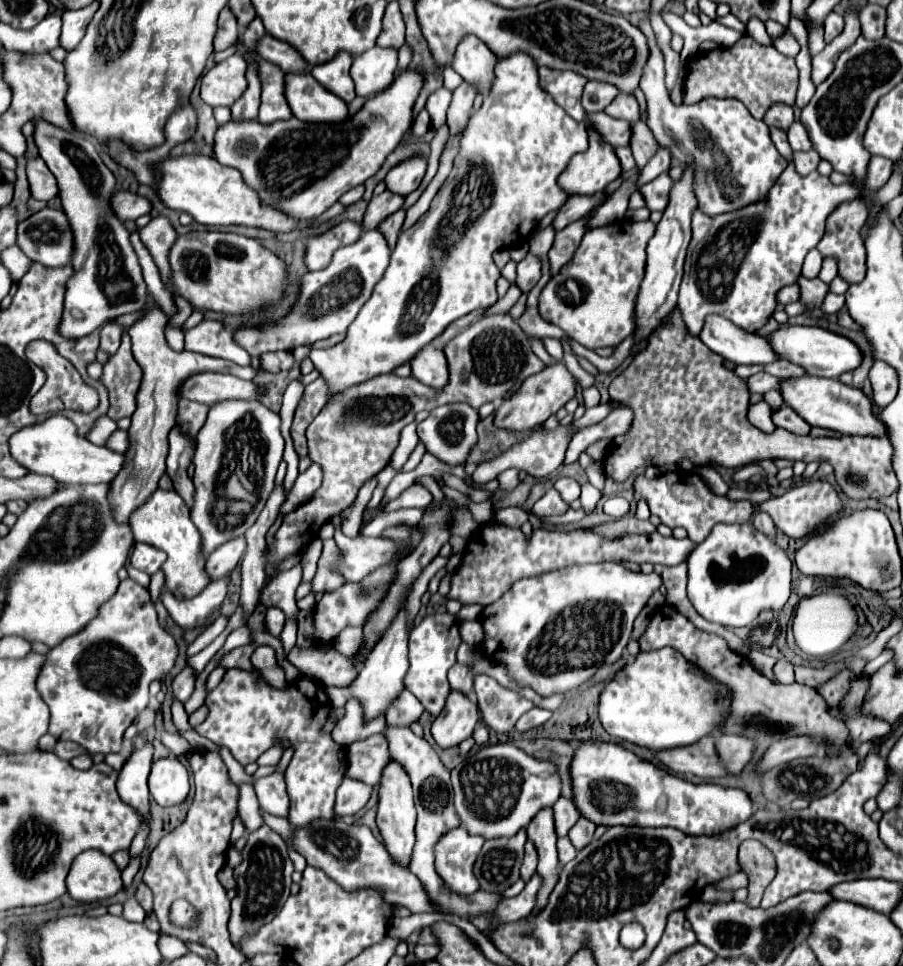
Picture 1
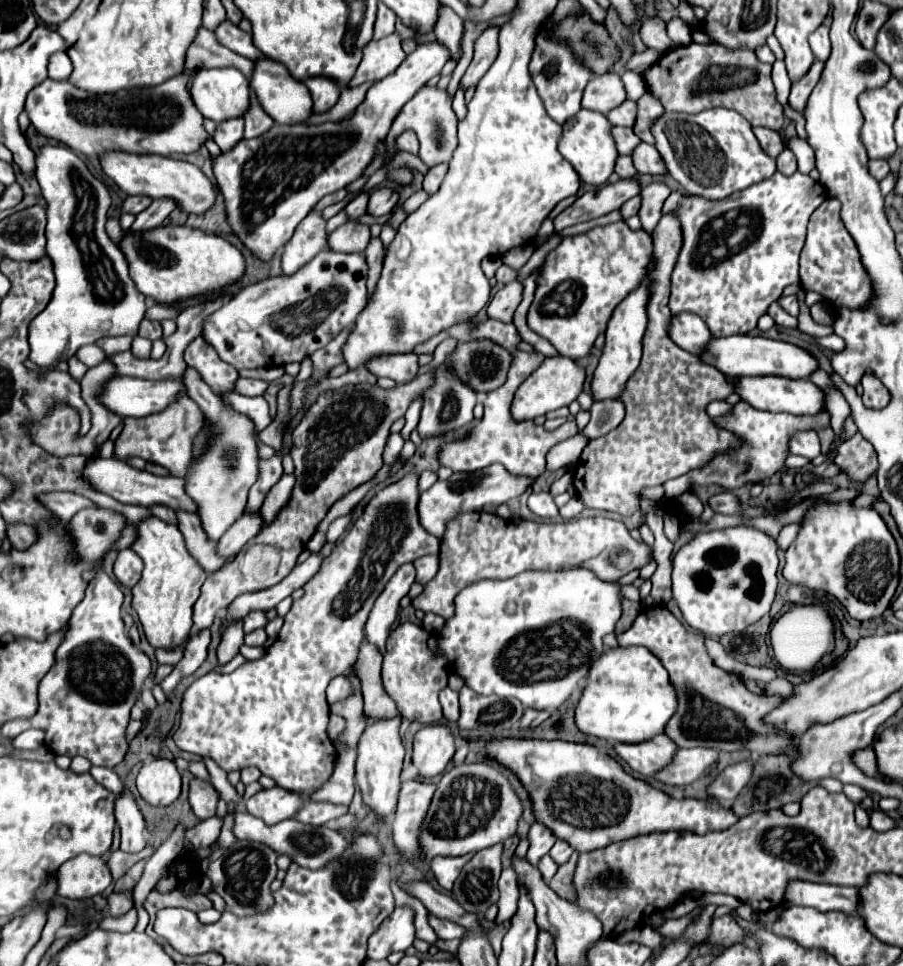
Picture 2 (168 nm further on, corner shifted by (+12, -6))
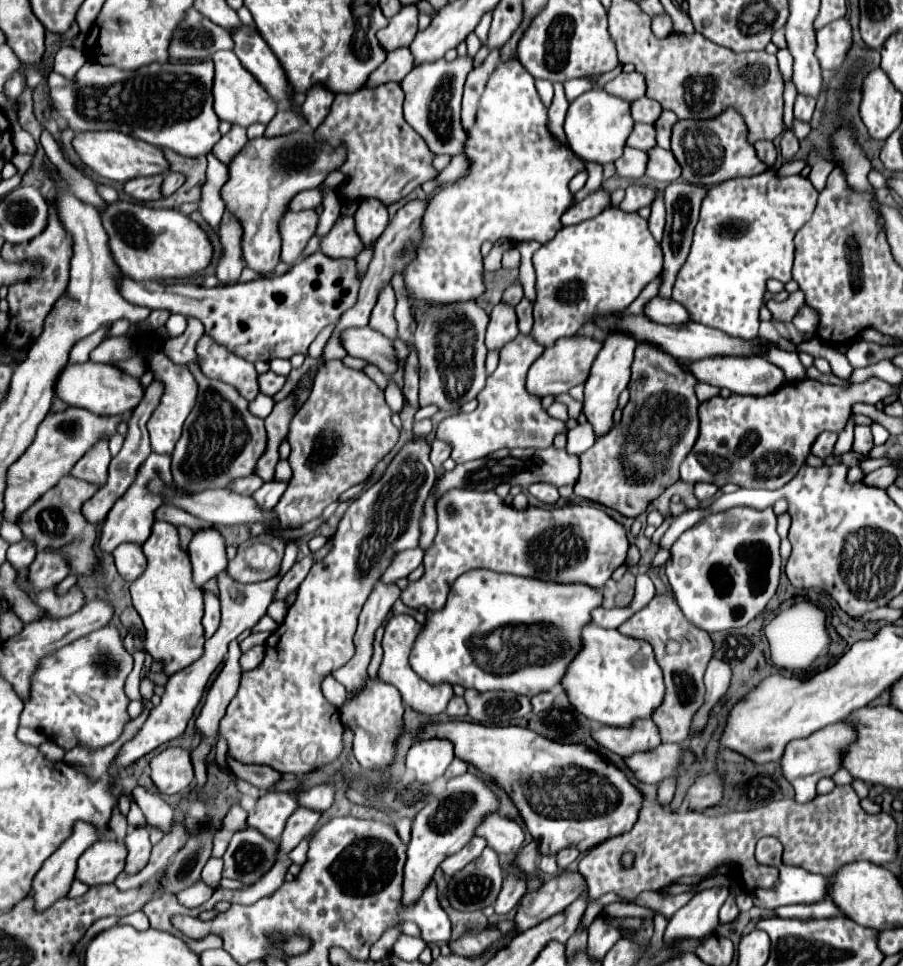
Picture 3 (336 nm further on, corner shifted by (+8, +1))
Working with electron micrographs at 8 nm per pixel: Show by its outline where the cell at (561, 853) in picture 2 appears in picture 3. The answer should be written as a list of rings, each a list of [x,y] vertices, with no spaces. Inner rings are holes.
[[[565,847],[565,849],[561,849],[555,857],[557,857],[559,867],[563,869],[563,867],[569,867],[569,865],[579,857],[579,851],[577,851],[575,847]]]

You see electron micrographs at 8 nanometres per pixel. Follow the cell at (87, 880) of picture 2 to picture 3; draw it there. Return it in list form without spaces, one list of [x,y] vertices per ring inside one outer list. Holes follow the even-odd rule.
[[[97,841],[81,857],[77,865],[75,879],[85,885],[105,885],[113,883],[123,871],[127,851],[119,841]]]

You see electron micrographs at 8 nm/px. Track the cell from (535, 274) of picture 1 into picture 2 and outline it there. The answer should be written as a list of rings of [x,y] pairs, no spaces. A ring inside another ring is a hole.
[[[517,280],[505,284],[489,302],[487,316],[499,322],[511,322],[513,312],[521,302],[521,292],[523,292],[523,284],[519,284]]]

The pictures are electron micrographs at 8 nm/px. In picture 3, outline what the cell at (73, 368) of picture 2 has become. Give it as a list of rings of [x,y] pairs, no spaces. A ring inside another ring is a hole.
[[[105,327],[99,329],[97,333],[93,333],[93,335],[81,339],[81,341],[77,341],[75,347],[69,353],[69,363],[83,363],[83,361],[87,361],[91,349],[95,349],[103,341],[103,337],[105,337]]]

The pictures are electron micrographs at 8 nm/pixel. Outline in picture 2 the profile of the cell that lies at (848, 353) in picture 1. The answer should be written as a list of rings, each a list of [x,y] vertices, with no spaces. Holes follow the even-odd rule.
[[[727,336],[727,338],[711,338],[711,342],[705,346],[703,356],[699,356],[701,362],[707,362],[715,368],[719,368],[725,376],[785,376],[785,378],[809,378],[813,370],[817,370],[817,360],[805,352],[799,346],[793,346],[789,342],[769,340],[763,336]]]

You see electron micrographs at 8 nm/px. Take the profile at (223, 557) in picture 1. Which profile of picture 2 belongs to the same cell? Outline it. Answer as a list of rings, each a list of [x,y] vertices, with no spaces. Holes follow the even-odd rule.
[[[259,512],[241,514],[235,520],[235,524],[221,536],[217,554],[223,556],[223,558],[227,558],[231,554],[237,554],[251,538],[255,538],[259,534],[261,528],[263,528],[263,518],[261,518]]]

